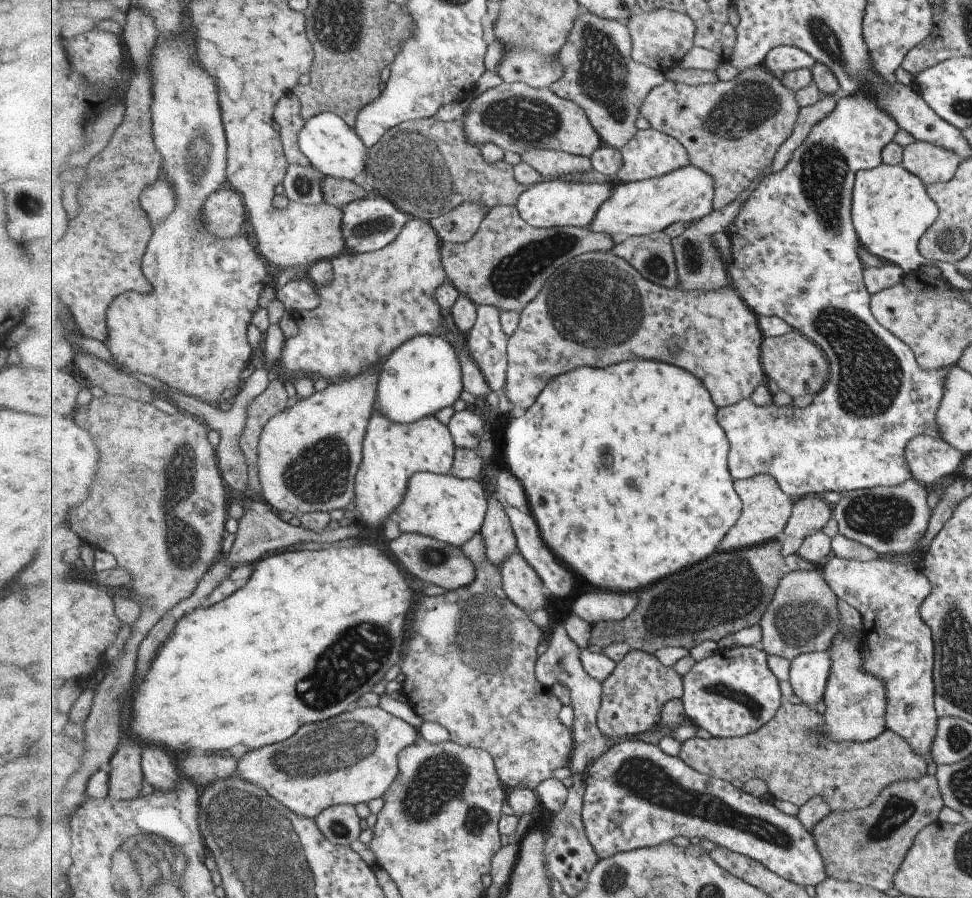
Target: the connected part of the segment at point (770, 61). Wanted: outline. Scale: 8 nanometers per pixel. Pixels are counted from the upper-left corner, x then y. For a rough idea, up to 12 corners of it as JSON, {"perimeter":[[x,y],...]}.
{"perimeter":[[781,45],[764,66],[781,80],[786,72],[810,68],[803,49]]}

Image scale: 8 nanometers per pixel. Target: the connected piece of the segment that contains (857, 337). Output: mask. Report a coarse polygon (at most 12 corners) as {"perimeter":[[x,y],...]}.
{"perimeter":[[839,95],[726,234],[734,286],[824,350],[805,409],[719,408],[733,478],[897,486],[945,368],[873,318],[853,174],[897,123]]}

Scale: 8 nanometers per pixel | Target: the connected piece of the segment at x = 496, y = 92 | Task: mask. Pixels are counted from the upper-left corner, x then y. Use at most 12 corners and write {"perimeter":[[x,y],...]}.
{"perimeter":[[503,82],[463,118],[473,144],[590,157],[588,114],[549,87]]}

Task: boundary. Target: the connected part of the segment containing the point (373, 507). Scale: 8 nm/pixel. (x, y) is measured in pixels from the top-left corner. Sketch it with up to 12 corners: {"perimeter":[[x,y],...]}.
{"perimeter":[[375,408],[356,520],[381,531],[421,471],[451,473],[452,430]]}

